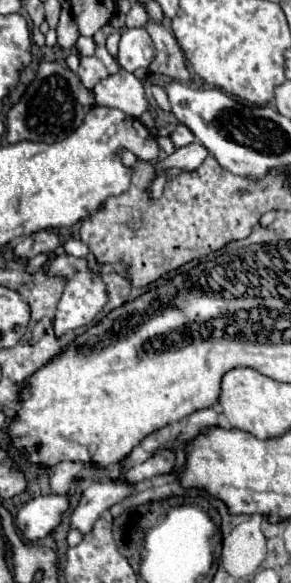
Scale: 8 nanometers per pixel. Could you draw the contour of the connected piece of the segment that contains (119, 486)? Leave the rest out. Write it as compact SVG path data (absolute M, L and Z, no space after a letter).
M90 483L88 487L84 487L82 499L70 515L70 529L78 529L82 535L90 533L96 519L114 503L122 501L130 491L132 487L126 483Z

